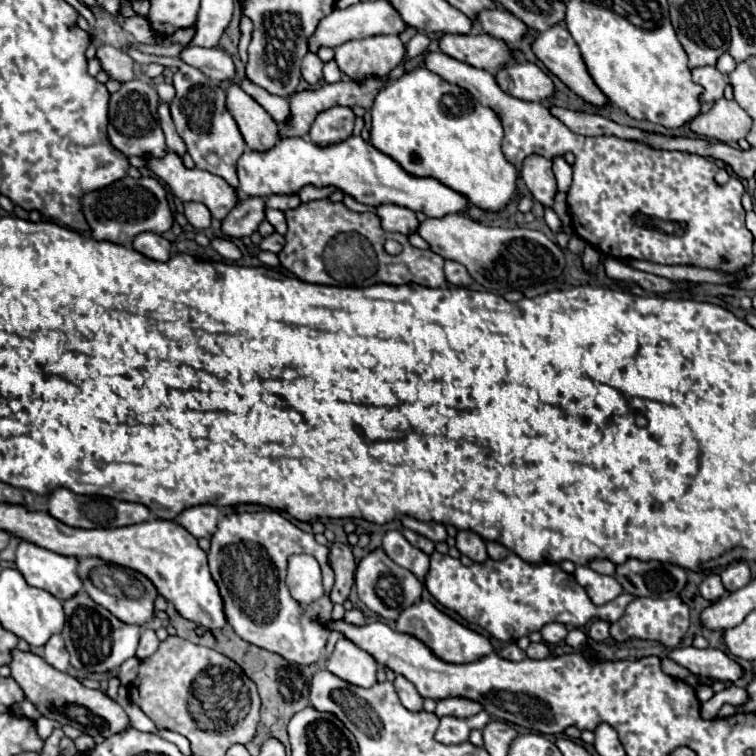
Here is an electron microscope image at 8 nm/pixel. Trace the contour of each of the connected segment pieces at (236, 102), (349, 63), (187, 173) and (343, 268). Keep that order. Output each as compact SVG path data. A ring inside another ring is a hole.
M230 83L226 103L240 127L246 145L252 151L268 151L280 141L280 129L276 121L238 85Z
M374 35L336 47L334 59L350 79L362 79L366 75L388 75L400 65L404 53L406 47L398 35Z
M168 151L168 155L164 159L148 159L148 169L152 173L156 173L158 179L162 179L168 187L172 187L174 195L180 201L200 201L200 203L204 203L210 209L214 219L224 219L240 201L238 191L234 187L230 187L222 177L212 175L208 171L200 171L200 169L186 169L182 159L172 151Z
M318 199L302 203L286 213L290 231L290 251L280 251L278 259L284 269L294 273L306 283L338 285L338 287L368 287L374 283L418 283L424 287L442 287L446 277L440 267L444 259L434 251L420 251L410 245L406 235L386 233L376 213L354 213L344 203L332 203L330 199ZM396 239L402 245L400 255L388 255L384 241Z

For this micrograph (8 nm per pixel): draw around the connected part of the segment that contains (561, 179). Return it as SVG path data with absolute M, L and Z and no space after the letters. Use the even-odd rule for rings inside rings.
M556 155L556 157L552 157L552 169L554 169L556 181L558 181L558 189L566 193L572 183L572 167L566 163L564 157Z

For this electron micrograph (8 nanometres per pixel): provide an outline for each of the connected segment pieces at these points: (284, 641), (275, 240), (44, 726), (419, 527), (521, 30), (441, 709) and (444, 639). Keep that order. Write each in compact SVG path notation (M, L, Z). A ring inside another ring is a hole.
M278 511L256 513L232 513L218 523L218 531L212 535L208 563L212 579L218 585L226 623L232 625L236 635L244 641L278 653L284 659L310 665L318 661L320 651L328 639L328 619L332 613L330 589L334 585L334 571L328 565L328 547L318 545L312 533L304 533ZM294 553L316 555L324 573L324 595L308 605L300 605L286 587L286 565Z
M272 233L272 235L268 235L268 237L264 237L264 239L262 239L262 243L260 243L260 247L258 247L258 249L278 253L282 247L284 247L284 237L282 237L280 233Z
M40 717L38 721L36 721L36 729L38 729L38 735L42 737L42 739L46 739L50 733L52 733L52 729L62 727L62 723L58 723L58 721L54 721L54 719L48 719L48 717Z
M402 517L400 521L402 521L402 525L406 529L410 529L410 531L414 531L418 535L424 535L424 537L428 537L434 543L446 541L446 537L448 537L442 523L424 523L424 521L416 521L414 517Z
M500 9L482 11L478 23L488 35L504 39L508 43L514 43L514 39L522 39L528 33L528 27L520 19L516 19L510 11Z
M448 697L448 699L440 699L436 705L436 715L444 717L444 715L454 715L454 717L472 717L482 709L480 703L472 701L472 699L464 699L464 697Z
M418 601L412 607L404 609L400 613L400 617L396 619L396 631L416 637L438 659L442 659L446 663L472 663L472 661L478 661L480 657L486 657L486 655L492 653L492 645L484 635L480 635L476 631L470 631L468 627L450 619L448 615L438 611L430 601Z

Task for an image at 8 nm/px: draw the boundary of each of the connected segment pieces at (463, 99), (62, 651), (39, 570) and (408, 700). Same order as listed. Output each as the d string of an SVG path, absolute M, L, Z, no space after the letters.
M416 67L406 71L400 79L388 83L378 95L370 109L372 113L372 129L370 143L392 157L406 173L414 177L432 177L464 195L470 205L482 207L482 211L502 211L516 193L516 167L502 153L502 125L498 115L490 107L482 107L468 91L456 87L426 67Z
M52 635L48 639L48 643L44 645L44 659L56 667L58 671L66 671L68 669L68 651L64 647L64 639L62 635Z
M22 541L16 551L16 565L32 587L52 593L58 601L72 599L82 591L76 557L64 557L30 541Z
M396 675L394 687L396 687L396 693L398 693L400 701L404 703L404 707L408 707L410 711L420 711L420 709L422 709L424 699L420 697L420 693L416 691L416 687L414 687L406 677Z

